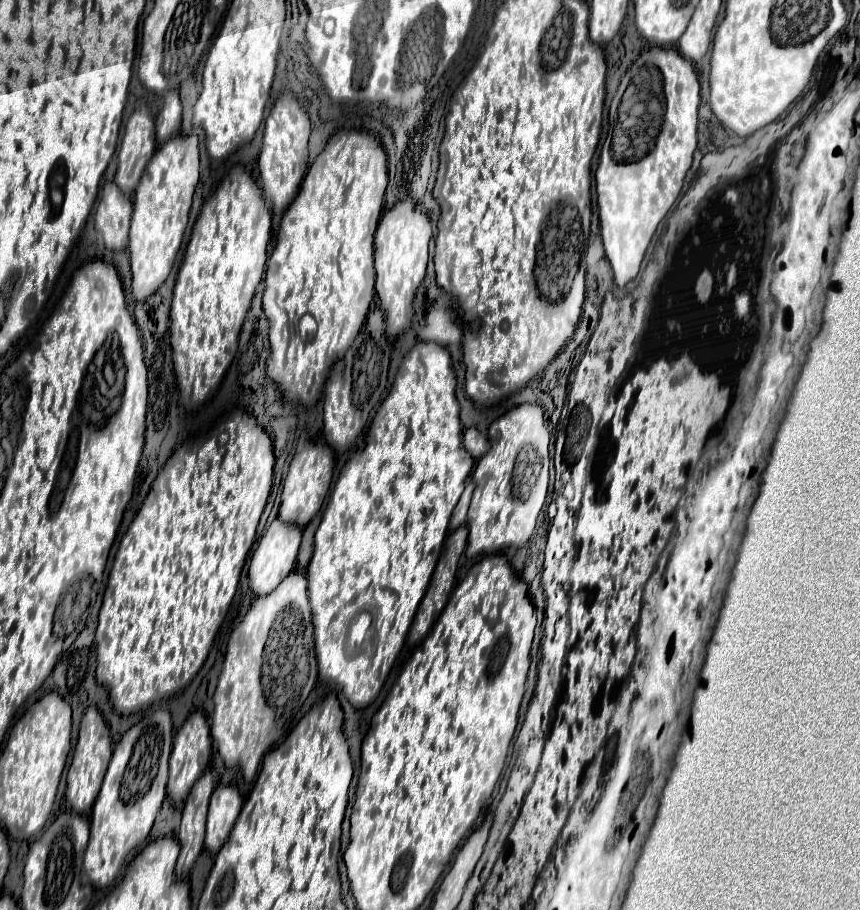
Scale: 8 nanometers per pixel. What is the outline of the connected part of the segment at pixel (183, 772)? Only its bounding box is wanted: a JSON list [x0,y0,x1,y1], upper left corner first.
[167,712,212,804]

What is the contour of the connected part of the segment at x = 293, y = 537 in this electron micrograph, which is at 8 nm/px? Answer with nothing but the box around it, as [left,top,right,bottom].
[249,518,303,596]

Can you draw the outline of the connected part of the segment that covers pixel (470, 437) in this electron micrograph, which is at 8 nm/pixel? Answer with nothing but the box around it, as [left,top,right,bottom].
[463,428,489,460]

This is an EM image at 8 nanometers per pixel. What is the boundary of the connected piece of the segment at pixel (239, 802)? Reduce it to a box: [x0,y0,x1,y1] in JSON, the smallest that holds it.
[205,786,243,854]

